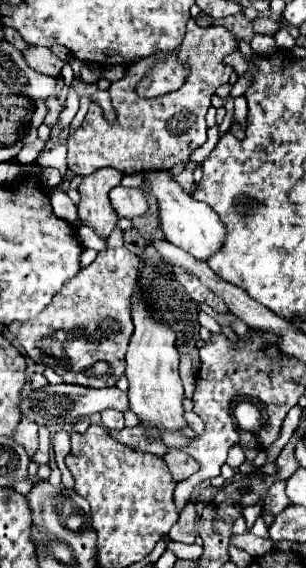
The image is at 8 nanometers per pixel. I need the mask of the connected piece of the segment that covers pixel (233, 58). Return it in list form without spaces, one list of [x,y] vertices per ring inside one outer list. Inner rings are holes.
[[[235,49],[233,53],[229,53],[229,55],[225,55],[223,57],[223,63],[227,65],[233,65],[233,69],[235,69],[235,73],[239,75],[239,77],[243,77],[243,75],[247,75],[249,73],[249,59],[239,51],[239,49]]]

